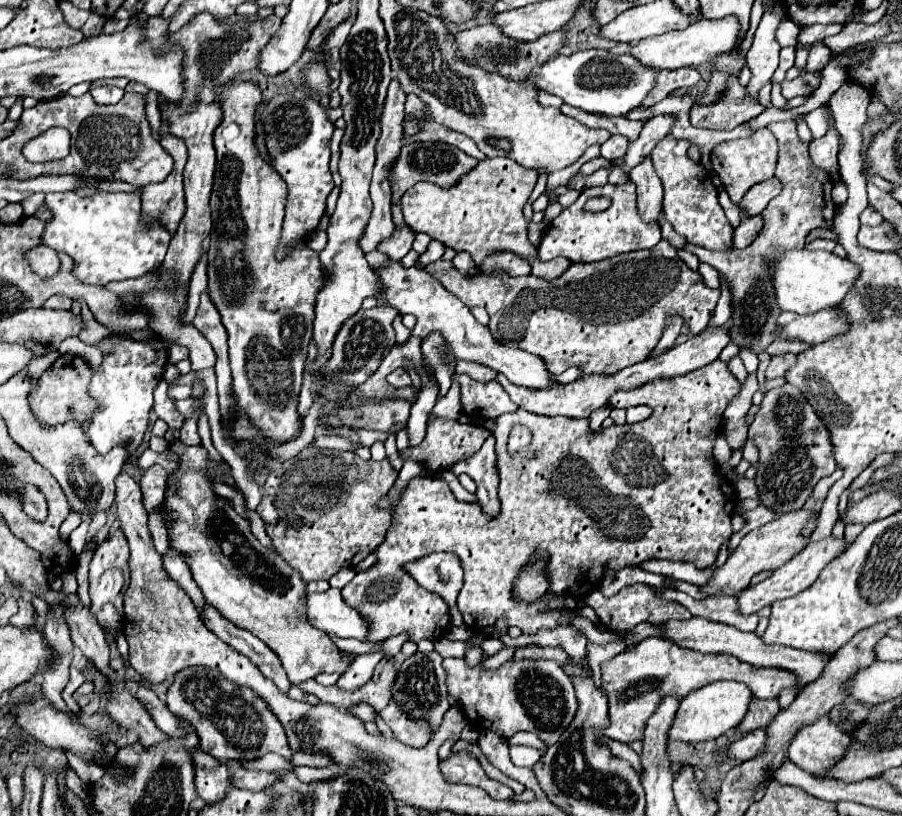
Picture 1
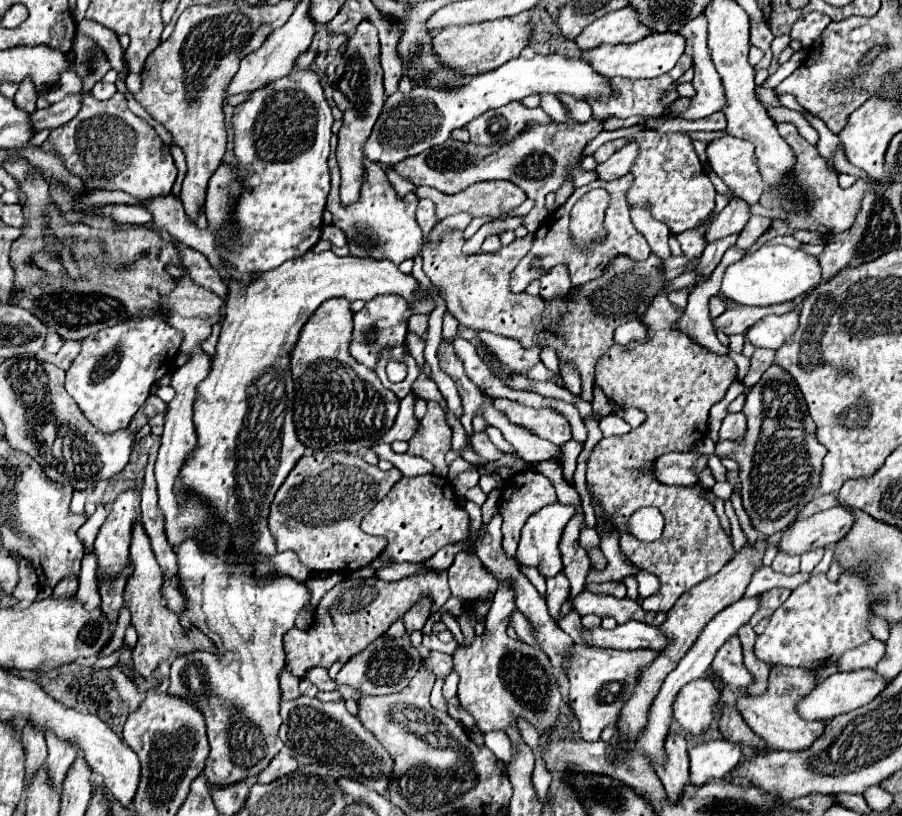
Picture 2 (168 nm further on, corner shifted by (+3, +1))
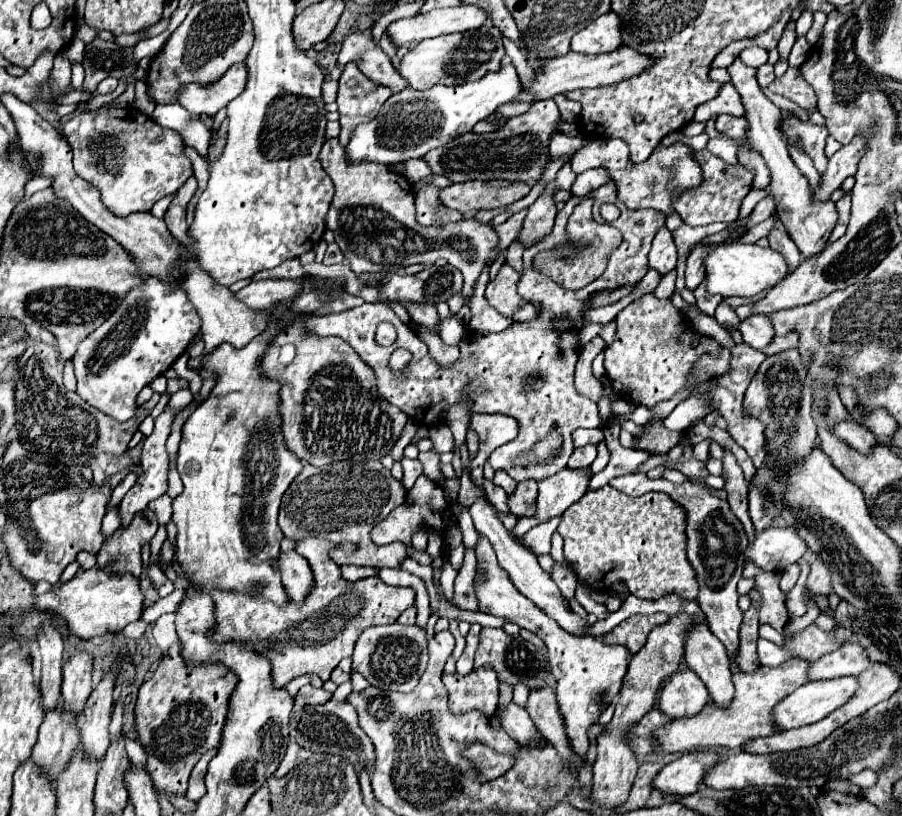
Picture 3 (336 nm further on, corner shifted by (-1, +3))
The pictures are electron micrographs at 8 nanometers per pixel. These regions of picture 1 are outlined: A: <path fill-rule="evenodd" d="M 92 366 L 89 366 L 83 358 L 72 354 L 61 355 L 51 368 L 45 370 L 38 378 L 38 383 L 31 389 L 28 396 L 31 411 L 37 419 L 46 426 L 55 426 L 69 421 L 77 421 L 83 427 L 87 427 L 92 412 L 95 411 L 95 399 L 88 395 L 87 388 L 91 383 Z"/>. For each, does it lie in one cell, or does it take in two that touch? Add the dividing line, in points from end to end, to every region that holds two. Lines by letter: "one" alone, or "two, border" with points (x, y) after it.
A: one

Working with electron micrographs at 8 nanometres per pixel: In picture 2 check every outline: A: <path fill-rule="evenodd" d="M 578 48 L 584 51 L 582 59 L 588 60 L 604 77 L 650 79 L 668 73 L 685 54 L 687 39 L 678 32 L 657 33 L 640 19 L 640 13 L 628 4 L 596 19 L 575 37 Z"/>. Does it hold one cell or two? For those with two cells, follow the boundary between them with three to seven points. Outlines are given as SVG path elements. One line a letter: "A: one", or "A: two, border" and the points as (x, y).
A: two, border (654, 32), (633, 42), (603, 44), (584, 51)

